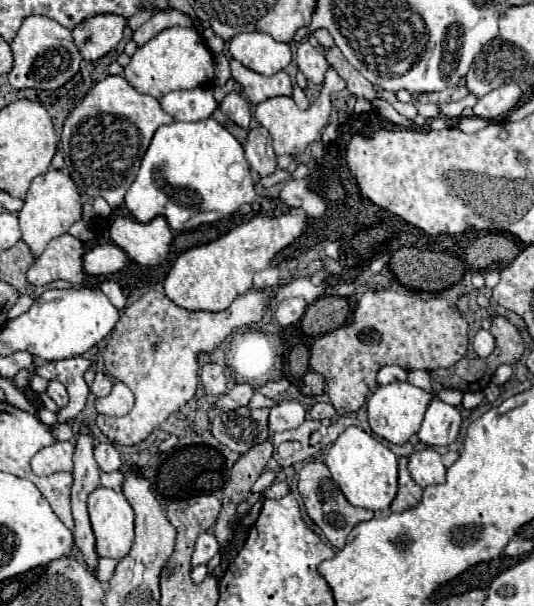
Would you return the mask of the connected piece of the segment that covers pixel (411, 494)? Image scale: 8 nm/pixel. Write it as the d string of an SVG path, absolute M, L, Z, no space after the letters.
M402 456L400 458L400 478L398 478L398 494L390 506L392 512L404 512L414 508L420 500L422 500L422 488L418 484L414 484L414 480L410 478L408 472L408 458Z

